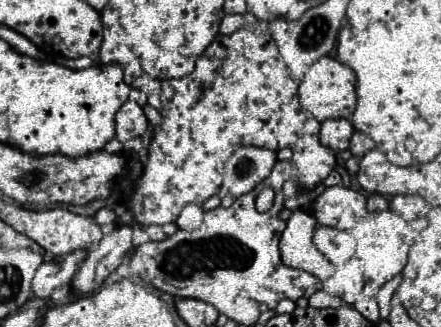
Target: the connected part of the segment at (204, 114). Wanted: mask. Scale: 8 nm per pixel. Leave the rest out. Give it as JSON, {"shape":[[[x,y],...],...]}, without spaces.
{"shape":[[[239,28],[229,34],[229,44],[225,44],[227,58],[217,70],[215,80],[203,86],[203,104],[207,108],[191,108],[201,92],[201,84],[193,82],[193,76],[163,82],[163,90],[167,84],[167,102],[161,108],[163,122],[155,128],[143,172],[135,178],[125,200],[119,202],[131,214],[133,224],[175,222],[185,204],[203,204],[217,194],[223,180],[223,164],[237,146],[281,150],[293,146],[303,136],[303,124],[309,112],[295,98],[297,82],[287,82],[291,76],[275,40],[269,34],[263,36],[267,42],[249,28]]]}

